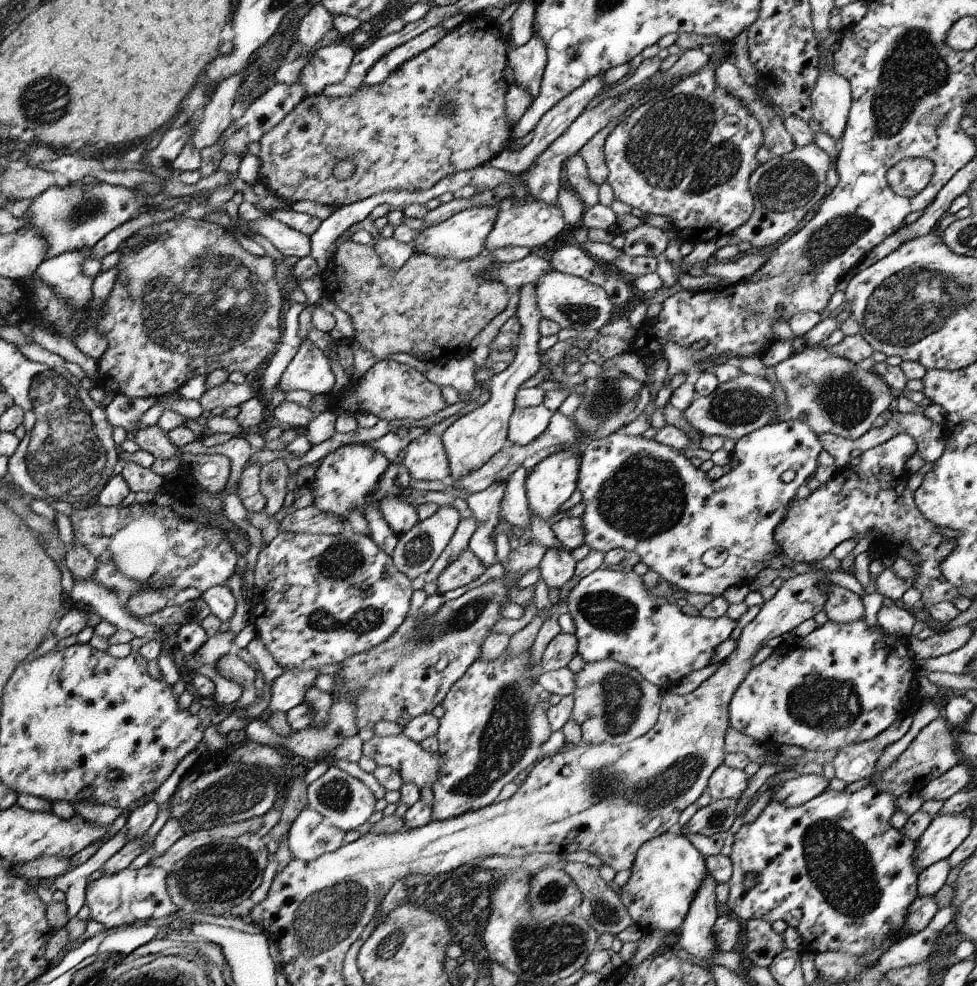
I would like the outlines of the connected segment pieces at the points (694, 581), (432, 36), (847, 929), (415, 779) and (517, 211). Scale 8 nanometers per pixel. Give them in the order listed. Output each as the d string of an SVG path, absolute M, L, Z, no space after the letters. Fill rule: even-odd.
M784 420L780 423L772 423L764 425L759 429L755 429L750 434L743 436L741 443L736 446L732 452L731 471L727 474L723 474L718 480L708 480L706 473L699 468L694 467L694 464L687 458L680 449L674 448L670 445L662 444L656 439L648 439L643 435L628 435L624 432L616 432L603 439L596 439L587 444L586 450L581 456L579 462L579 471L577 474L577 489L582 492L582 500L584 503L584 512L581 515L582 526L584 529L584 542L590 548L594 550L600 550L605 554L612 549L622 549L623 551L636 554L641 562L653 570L656 574L659 574L667 580L671 585L676 588L681 588L686 593L694 594L712 594L712 596L721 596L721 594L732 586L744 586L749 585L756 578L756 574L764 568L774 568L781 570L782 558L786 558L786 555L781 550L776 550L777 542L774 538L776 527L785 519L789 506L794 501L794 496L798 492L798 488L802 484L807 484L815 476L816 469L819 467L818 454L823 450L823 446L820 444L818 435L805 423L797 420ZM786 470L794 470L795 476L790 483L782 480L782 474ZM710 548L722 548L722 552L726 552L726 560L724 564L717 568L711 568L702 563L702 555L706 550Z
M441 25L430 27L426 32L419 34L412 40L387 52L382 58L379 58L368 71L362 85L374 86L383 83L391 72L396 71L397 68L400 68L405 62L413 59L423 50L438 43L439 40L448 33L449 31Z
M871 783L862 790L855 793L843 791L829 791L814 797L803 805L788 808L782 803L769 802L765 810L756 818L755 822L748 826L741 826L739 832L734 835L735 842L732 845L730 860L733 864L733 873L727 882L729 886L729 897L724 910L732 914L742 922L750 919L760 919L773 923L775 920L784 920L789 927L795 928L803 940L804 950L812 953L823 953L824 951L842 951L853 955L861 955L870 949L883 947L904 938L902 931L903 920L907 917L908 907L917 896L917 882L919 872L913 867L913 854L915 842L910 840L900 829L890 825L890 818L897 811L895 802L898 797L890 793L881 793ZM754 875L757 878L755 885L745 887L744 880Z
M404 733L387 737L378 737L372 734L372 737L371 740L364 742L363 754L372 758L378 767L392 767L392 770L399 772L403 784L415 784L420 792L422 789L431 789L435 785L441 773L441 754L439 751L424 750L420 743L410 740Z
M544 201L526 202L520 206L505 205L498 210L494 228L485 242L485 253L491 254L495 248L502 246L526 246L533 251L541 251L548 240L554 238L563 228L567 227L562 209Z

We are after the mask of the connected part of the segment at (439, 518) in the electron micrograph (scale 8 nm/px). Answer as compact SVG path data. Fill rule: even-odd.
M440 505L432 516L417 522L408 532L399 537L394 552L391 554L395 567L411 581L418 578L420 574L428 572L432 564L438 560L438 556L444 552L448 542L452 540L460 519L460 513L456 508L450 505Z

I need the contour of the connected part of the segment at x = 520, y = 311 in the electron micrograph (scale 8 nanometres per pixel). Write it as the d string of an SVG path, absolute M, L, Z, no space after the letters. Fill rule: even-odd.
M525 284L519 290L520 300L518 300L517 317L519 318L521 329L516 337L516 353L514 360L506 370L494 375L488 380L491 389L491 397L481 407L472 412L462 415L454 421L442 434L443 445L449 462L449 481L452 478L464 478L471 472L477 471L484 466L492 455L508 444L507 430L509 427L509 416L514 412L514 398L520 390L520 386L525 380L534 376L540 369L539 324L543 319L537 307L535 295L535 284Z

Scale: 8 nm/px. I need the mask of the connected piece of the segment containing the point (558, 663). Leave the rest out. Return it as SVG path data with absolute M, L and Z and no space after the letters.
M560 631L546 646L542 655L543 672L557 671L568 666L577 652L578 639L575 634Z

